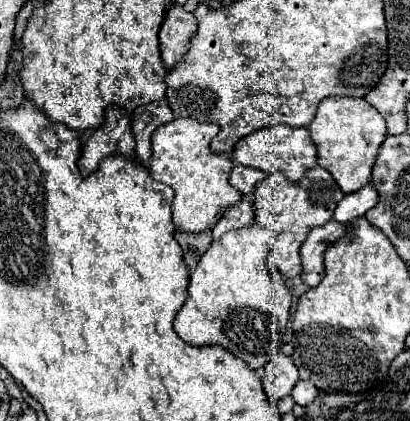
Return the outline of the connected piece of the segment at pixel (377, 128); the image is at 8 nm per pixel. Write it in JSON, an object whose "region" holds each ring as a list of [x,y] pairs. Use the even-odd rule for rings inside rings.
{"region":[[[349,96],[325,98],[317,108],[309,132],[317,146],[319,166],[331,172],[343,194],[357,192],[371,182],[377,150],[387,136],[385,118],[371,104],[367,104],[363,98]]]}

